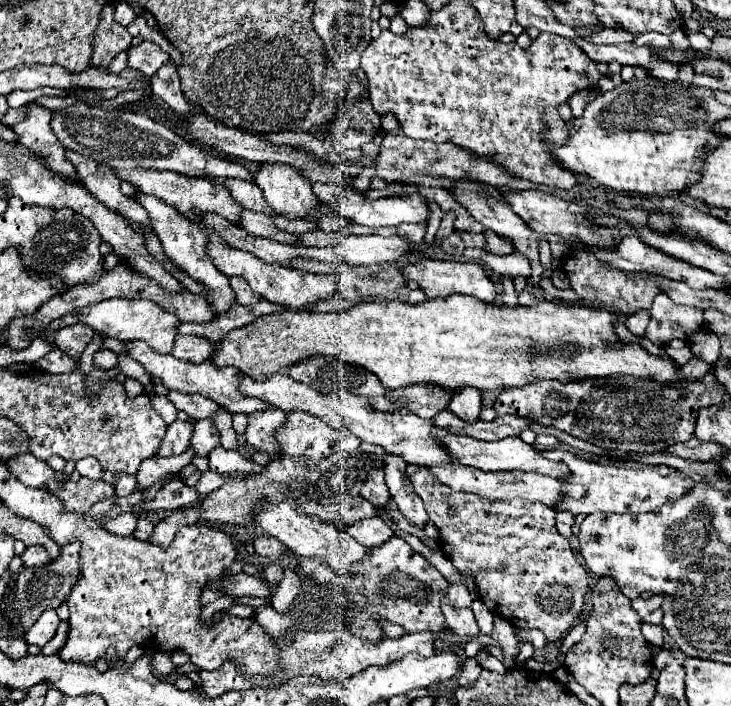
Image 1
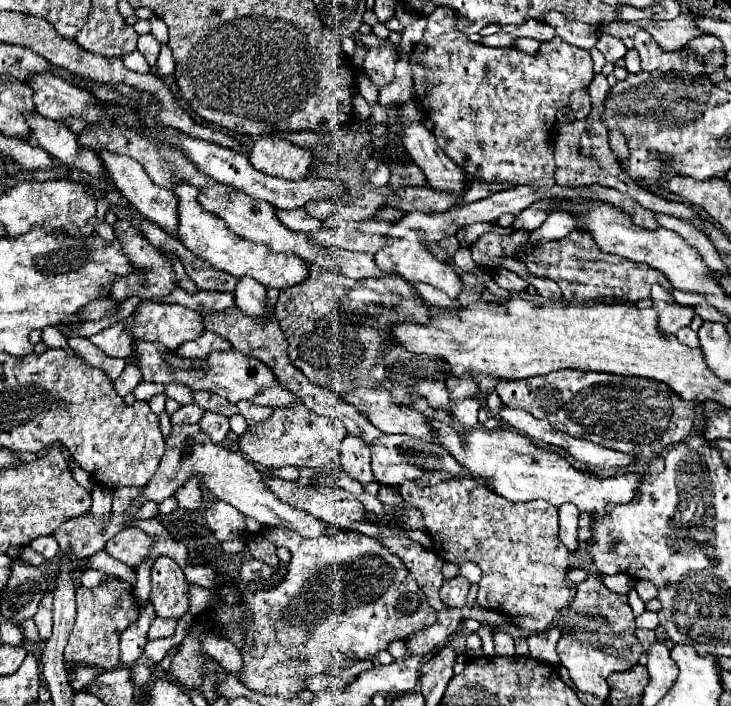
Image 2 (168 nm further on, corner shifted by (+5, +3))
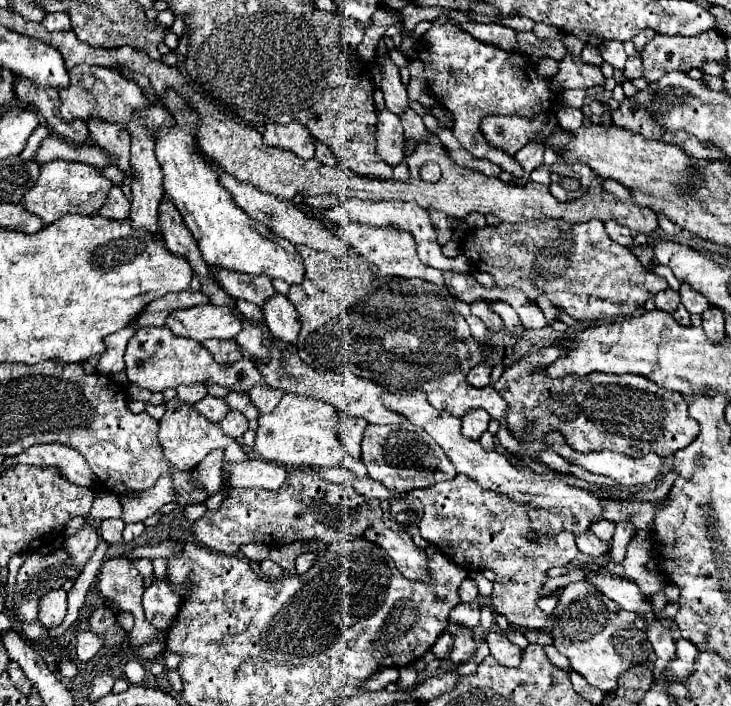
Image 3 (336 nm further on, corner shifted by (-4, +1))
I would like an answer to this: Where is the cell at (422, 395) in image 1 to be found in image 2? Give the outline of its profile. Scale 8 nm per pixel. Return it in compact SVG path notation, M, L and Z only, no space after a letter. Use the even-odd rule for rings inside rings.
M463 373L463 375L459 377L455 377L455 375L450 374L445 384L451 399L472 397L479 390L478 383L470 373Z

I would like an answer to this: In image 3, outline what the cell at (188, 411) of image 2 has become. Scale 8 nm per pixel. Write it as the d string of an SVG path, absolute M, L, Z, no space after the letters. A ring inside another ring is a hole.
M206 395L206 397L204 397L202 401L198 401L194 407L196 407L196 411L198 411L200 415L204 415L204 417L210 419L210 421L222 421L224 415L230 411L226 399L222 399L222 397L212 397L212 395Z

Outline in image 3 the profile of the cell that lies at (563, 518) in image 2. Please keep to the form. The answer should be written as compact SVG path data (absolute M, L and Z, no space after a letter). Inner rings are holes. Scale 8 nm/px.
M590 529L586 533L582 533L580 537L576 537L576 545L582 553L592 555L592 557L600 557L600 555L606 555L610 551L610 543L600 541Z

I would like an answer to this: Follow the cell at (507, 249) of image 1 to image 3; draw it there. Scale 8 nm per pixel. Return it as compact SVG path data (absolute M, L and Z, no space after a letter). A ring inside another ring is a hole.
M532 219L522 223L500 221L498 227L486 225L480 229L470 229L468 233L464 231L460 247L478 271L486 271L494 277L494 289L520 289L532 303L536 303L538 297L544 295L556 309L562 309L570 317L580 321L642 315L644 303L652 299L658 291L668 289L666 279L648 273L626 247L614 243L608 237L608 233L604 231L604 223L598 219L590 219L586 223L566 223L562 219Z

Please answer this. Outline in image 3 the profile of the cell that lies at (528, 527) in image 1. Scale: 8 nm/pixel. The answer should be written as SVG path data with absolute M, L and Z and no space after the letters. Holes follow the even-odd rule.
M460 473L452 481L434 483L426 489L414 489L412 495L418 497L420 503L424 505L424 517L420 521L422 537L434 543L444 557L456 561L456 565L466 563L464 567L468 571L482 571L482 569L494 571L496 579L494 579L494 591L490 595L494 611L498 615L504 615L512 627L542 629L548 621L548 615L538 609L536 599L540 599L540 589L548 579L546 571L550 567L566 567L578 555L578 547L572 533L560 533L560 537L554 537L554 539L540 535L540 541L542 541L540 545L536 545L536 541L528 541L528 537L524 537L524 533L528 533L530 529L526 507L514 501L508 501L508 497L504 495L496 495L496 493L490 493L488 489L482 489L470 477L464 477Z

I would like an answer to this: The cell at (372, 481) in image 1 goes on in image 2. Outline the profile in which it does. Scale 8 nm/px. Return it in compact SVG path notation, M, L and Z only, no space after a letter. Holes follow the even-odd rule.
M347 435L339 449L343 469L357 479L361 485L369 485L375 481L373 469L371 469L371 449L353 435Z

